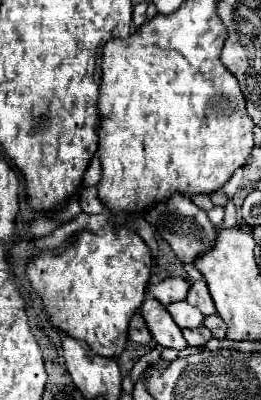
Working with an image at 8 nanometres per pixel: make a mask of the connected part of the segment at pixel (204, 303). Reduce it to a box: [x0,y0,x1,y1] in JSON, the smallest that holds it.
[187,280,215,316]

